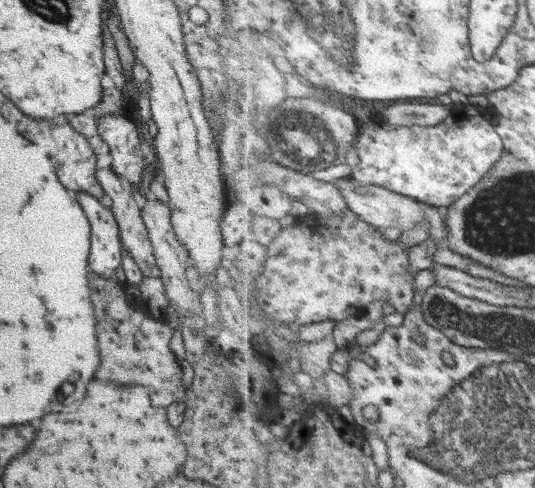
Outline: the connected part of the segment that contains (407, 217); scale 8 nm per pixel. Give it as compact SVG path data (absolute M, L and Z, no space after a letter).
M348 175L345 178L338 178L334 181L334 184L339 188L343 198L346 200L350 210L355 211L356 214L362 215L364 219L369 224L373 224L375 227L381 227L382 230L386 231L388 227L394 227L399 231L409 231L420 221L428 219L429 232L428 238L432 237L436 241L442 241L443 245L449 247L449 233L447 230L447 219L446 213L443 210L433 211L432 207L428 206L426 209L426 204L418 202L411 197L396 193L395 191L390 191L382 186L377 185L363 185L359 186L355 184L355 179L352 175Z

